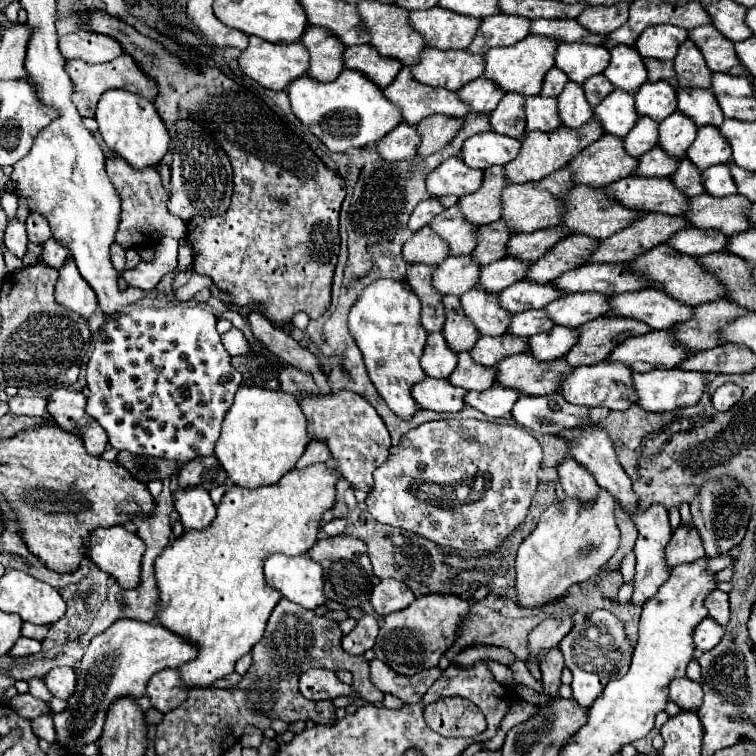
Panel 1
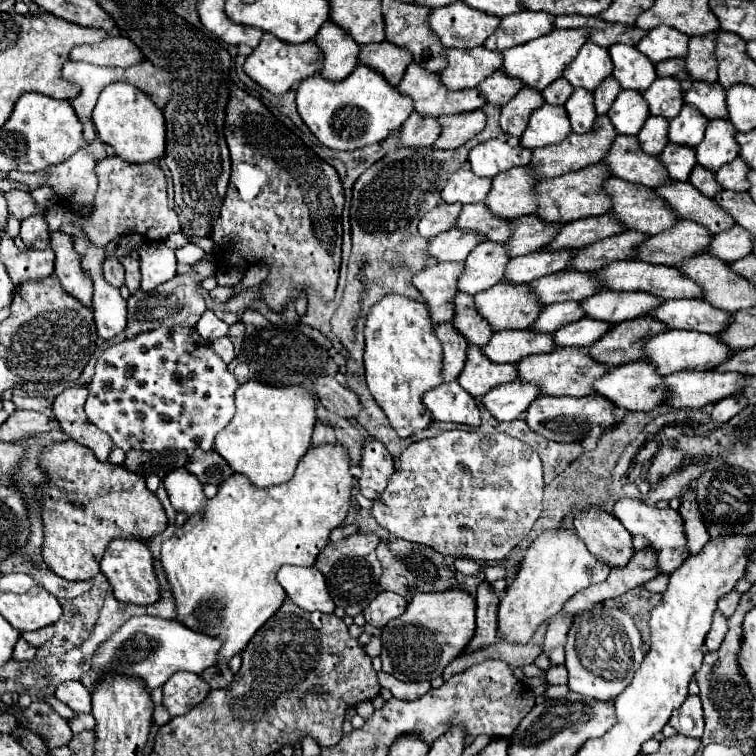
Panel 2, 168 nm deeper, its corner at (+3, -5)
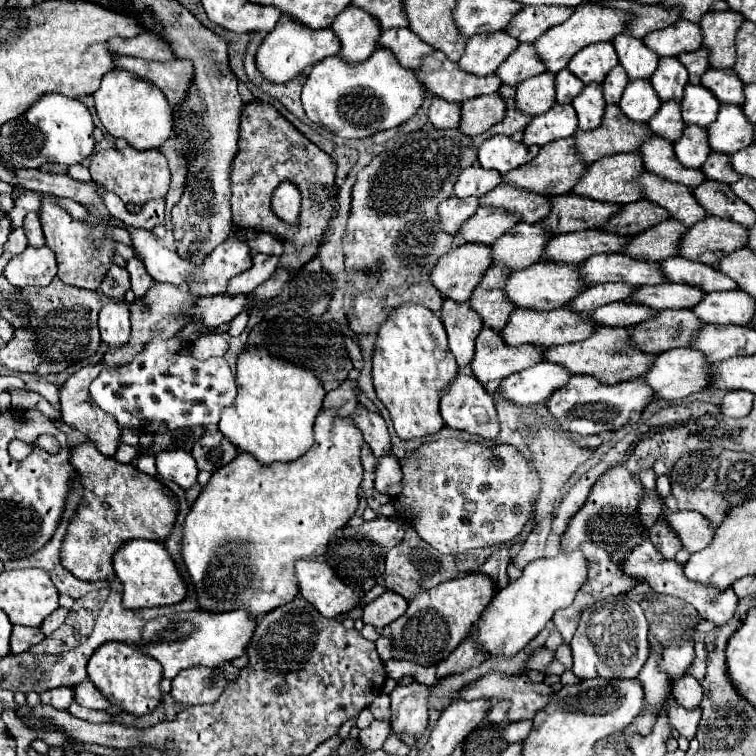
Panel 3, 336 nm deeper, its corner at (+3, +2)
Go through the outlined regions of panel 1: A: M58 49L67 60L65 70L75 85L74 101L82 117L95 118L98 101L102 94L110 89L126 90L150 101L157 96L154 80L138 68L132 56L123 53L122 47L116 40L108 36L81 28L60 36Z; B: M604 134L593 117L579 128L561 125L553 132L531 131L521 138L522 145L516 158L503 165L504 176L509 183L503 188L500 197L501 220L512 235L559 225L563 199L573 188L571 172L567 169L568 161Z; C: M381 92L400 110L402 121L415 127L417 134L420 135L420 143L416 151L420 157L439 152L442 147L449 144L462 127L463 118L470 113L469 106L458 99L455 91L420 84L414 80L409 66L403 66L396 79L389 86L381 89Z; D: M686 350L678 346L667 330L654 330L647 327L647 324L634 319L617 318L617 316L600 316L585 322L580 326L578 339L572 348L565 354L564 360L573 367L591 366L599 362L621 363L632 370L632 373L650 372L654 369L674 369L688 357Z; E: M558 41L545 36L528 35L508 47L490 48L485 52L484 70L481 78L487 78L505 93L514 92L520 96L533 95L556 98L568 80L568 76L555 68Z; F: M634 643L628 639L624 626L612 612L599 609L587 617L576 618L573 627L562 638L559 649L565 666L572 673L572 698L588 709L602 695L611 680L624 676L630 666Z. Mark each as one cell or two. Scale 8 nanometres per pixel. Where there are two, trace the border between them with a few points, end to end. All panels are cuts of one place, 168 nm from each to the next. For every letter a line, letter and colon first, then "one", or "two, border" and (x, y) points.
A: two, border (122, 53), (112, 59), (97, 63), (90, 63), (78, 58), (67, 61)
B: two, border (566, 167), (556, 169), (537, 180), (509, 183)
C: two, border (462, 119), (460, 117), (450, 117), (442, 113), (433, 113), (427, 115), (414, 126)
D: two, border (651, 331), (647, 331), (642, 335), (630, 336), (618, 343), (607, 356), (607, 360)
E: two, border (554, 67), (543, 76), (539, 94)
F: one

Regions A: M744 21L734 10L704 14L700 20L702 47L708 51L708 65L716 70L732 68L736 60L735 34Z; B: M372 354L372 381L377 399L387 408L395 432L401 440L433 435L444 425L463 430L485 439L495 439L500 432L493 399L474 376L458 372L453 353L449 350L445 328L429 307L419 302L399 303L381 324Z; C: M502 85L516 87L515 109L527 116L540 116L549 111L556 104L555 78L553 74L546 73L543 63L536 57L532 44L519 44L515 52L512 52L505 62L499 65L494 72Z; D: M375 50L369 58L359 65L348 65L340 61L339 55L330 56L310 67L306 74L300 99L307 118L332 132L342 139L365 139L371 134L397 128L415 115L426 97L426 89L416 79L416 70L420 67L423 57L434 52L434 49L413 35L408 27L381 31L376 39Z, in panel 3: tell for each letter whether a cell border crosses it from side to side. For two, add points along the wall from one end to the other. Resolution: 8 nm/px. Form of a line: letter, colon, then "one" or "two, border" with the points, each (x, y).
A: one
B: two, border (458, 372), (440, 394), (439, 413), (444, 424)
C: two, border (544, 70), (536, 75), (526, 77), (515, 86)
D: two, border (378, 49), (385, 48), (404, 68), (410, 68), (415, 71)

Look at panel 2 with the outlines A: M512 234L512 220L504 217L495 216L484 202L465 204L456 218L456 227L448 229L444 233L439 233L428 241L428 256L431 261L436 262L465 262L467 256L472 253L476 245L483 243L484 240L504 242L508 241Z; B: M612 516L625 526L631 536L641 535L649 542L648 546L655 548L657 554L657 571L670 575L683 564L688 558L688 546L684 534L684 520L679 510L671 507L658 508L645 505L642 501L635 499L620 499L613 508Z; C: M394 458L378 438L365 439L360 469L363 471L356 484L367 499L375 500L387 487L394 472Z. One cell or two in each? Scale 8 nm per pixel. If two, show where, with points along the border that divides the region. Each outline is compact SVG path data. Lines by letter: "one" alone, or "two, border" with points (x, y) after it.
A: two, border (455, 227), (471, 229), (485, 238)
B: one
C: one

